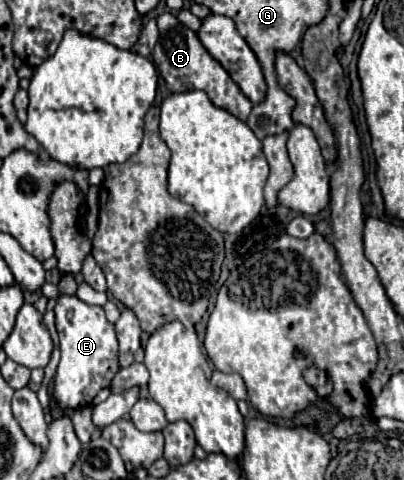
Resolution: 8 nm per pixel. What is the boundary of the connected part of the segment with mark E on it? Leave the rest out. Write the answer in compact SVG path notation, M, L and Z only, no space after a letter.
M62 294L56 302L56 330L60 336L60 364L54 376L54 400L62 410L92 406L92 400L118 374L118 340L114 324L104 316L102 306L88 306L76 296Z

